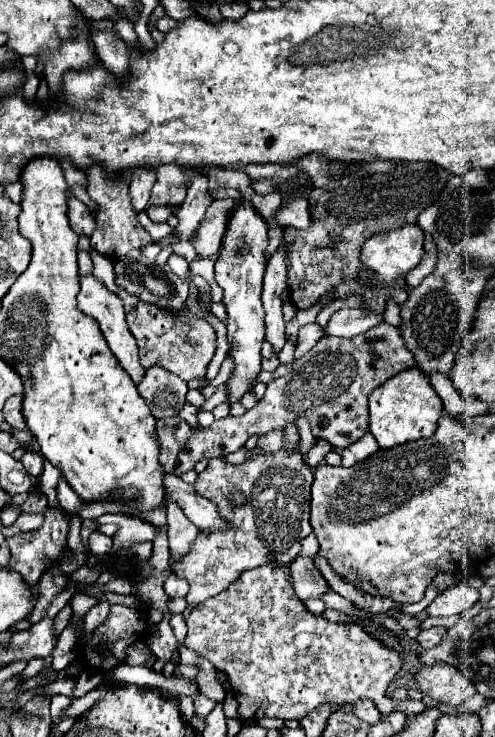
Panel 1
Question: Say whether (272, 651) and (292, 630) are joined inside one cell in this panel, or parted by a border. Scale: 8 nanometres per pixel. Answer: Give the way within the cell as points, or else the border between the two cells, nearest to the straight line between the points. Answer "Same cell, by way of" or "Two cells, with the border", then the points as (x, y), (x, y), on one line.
Same cell, by way of (278, 639)

